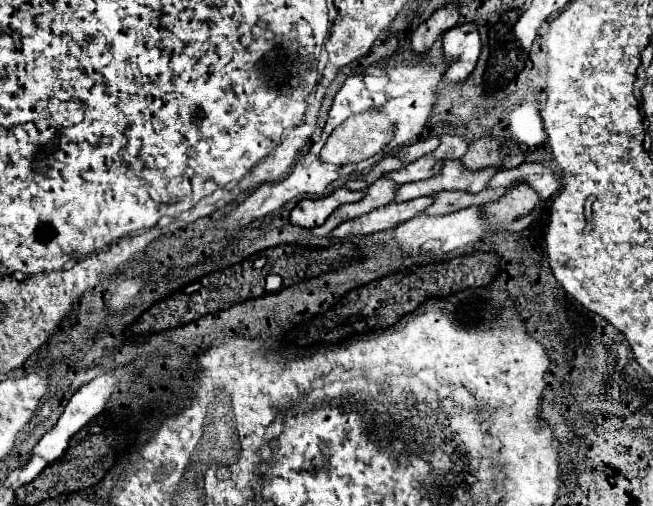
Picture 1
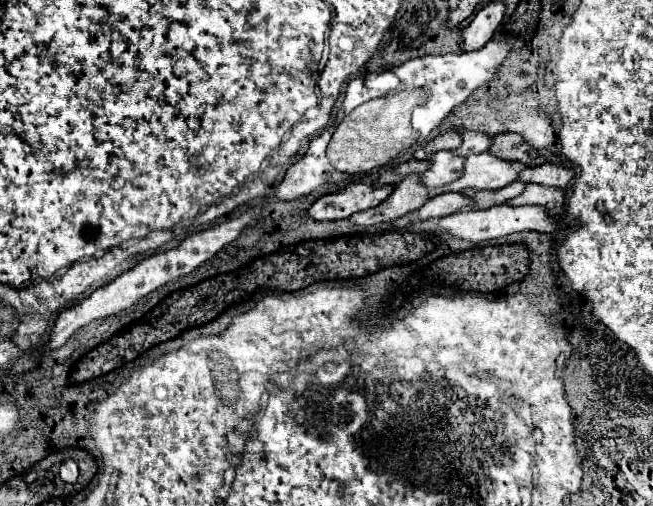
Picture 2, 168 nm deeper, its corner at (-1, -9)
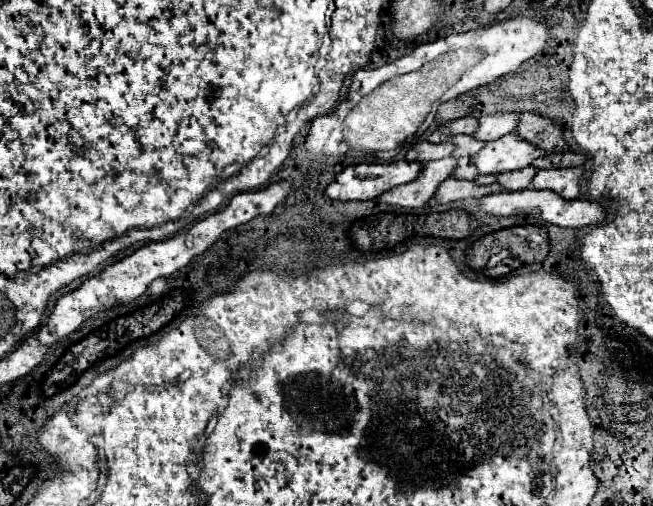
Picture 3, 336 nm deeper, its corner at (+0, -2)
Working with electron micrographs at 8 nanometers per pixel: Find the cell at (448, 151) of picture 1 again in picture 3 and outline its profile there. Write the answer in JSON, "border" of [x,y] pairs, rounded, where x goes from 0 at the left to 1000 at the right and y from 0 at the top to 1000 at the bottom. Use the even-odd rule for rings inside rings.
{"border":[[[760,223],[760,227],[735,231],[732,251],[723,271],[732,279],[757,279],[757,275],[766,275],[766,271],[784,263],[790,243],[793,243],[790,223]]]}

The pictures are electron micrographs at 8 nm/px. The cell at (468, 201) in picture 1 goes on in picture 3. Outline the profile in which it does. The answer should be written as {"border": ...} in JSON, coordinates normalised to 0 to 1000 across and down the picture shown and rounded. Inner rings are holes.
{"border":[[[815,326],[796,334],[796,338],[784,338],[784,342],[766,342],[760,362],[772,374],[772,377],[799,377],[809,374],[815,350],[821,346],[821,334]]]}

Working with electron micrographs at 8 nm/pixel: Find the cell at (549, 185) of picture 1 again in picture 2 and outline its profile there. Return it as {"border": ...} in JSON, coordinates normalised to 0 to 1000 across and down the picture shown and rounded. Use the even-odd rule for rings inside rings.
{"border":[[[832,324],[832,328],[819,328],[819,332],[804,332],[792,356],[804,360],[804,364],[816,360],[816,364],[828,364],[828,368],[865,372],[877,348],[881,348],[881,340],[874,332],[865,332],[856,324]]]}

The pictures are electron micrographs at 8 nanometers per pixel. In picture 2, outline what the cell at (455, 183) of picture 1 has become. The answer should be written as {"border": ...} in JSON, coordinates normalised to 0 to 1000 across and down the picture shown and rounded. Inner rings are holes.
{"border":[[[752,300],[740,304],[721,304],[712,312],[712,340],[703,356],[694,364],[685,364],[678,372],[660,372],[660,387],[669,387],[675,379],[688,375],[712,375],[712,372],[730,372],[730,375],[764,375],[783,360],[792,356],[795,340],[804,332],[798,320],[779,320],[755,308]]]}

